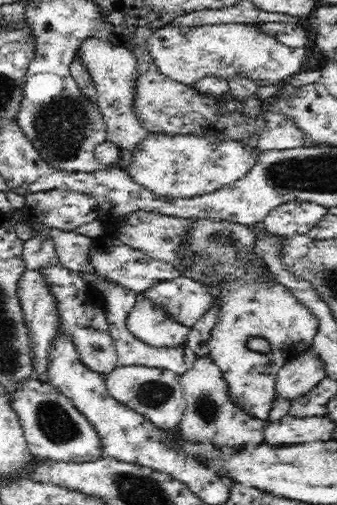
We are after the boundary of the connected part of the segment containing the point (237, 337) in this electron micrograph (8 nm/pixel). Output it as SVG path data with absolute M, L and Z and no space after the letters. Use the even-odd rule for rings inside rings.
M212 216L192 217L185 232L181 232L176 267L182 272L183 277L209 285L215 294L218 318L208 342L210 350L208 356L222 370L229 405L233 405L241 414L253 415L256 419L267 421L277 394L278 369L303 352L305 348L312 346L321 323L312 309L307 304L303 304L291 288L272 277L268 266L261 257L255 255L255 246L255 230L247 224L241 224L232 218L221 220ZM251 337L267 339L271 346L270 353L249 350L247 340Z

